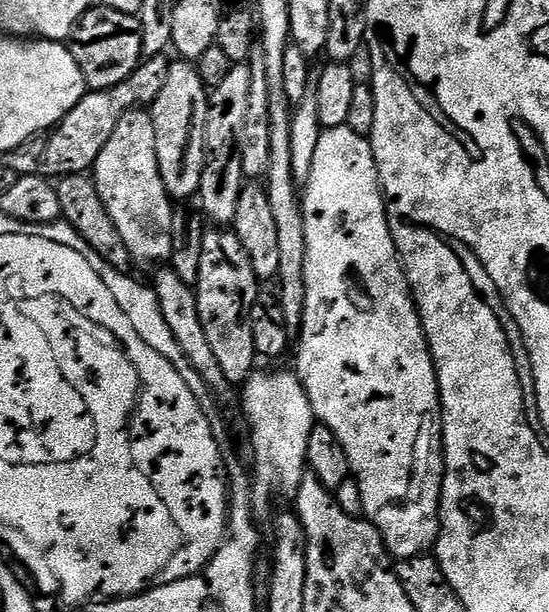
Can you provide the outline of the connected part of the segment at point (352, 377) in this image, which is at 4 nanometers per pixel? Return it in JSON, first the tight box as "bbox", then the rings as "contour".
{"bbox":[294,127,444,558],"contour":[[[347,127],[324,129],[314,147],[314,159],[306,170],[306,176],[308,182],[302,185],[305,231],[304,313],[298,326],[300,346],[296,349],[294,372],[304,384],[313,418],[332,432],[337,445],[344,450],[344,460],[348,463],[351,476],[358,483],[363,516],[380,532],[384,547],[393,558],[416,557],[419,553],[428,553],[435,546],[436,537],[440,534],[440,483],[444,471],[442,441],[438,436],[440,388],[436,382],[432,350],[428,348],[424,329],[420,326],[420,315],[416,312],[416,303],[412,299],[412,290],[408,288],[408,278],[404,275],[396,244],[388,230],[388,213],[384,209],[380,176],[376,173],[376,161],[372,158],[369,138]]]}

